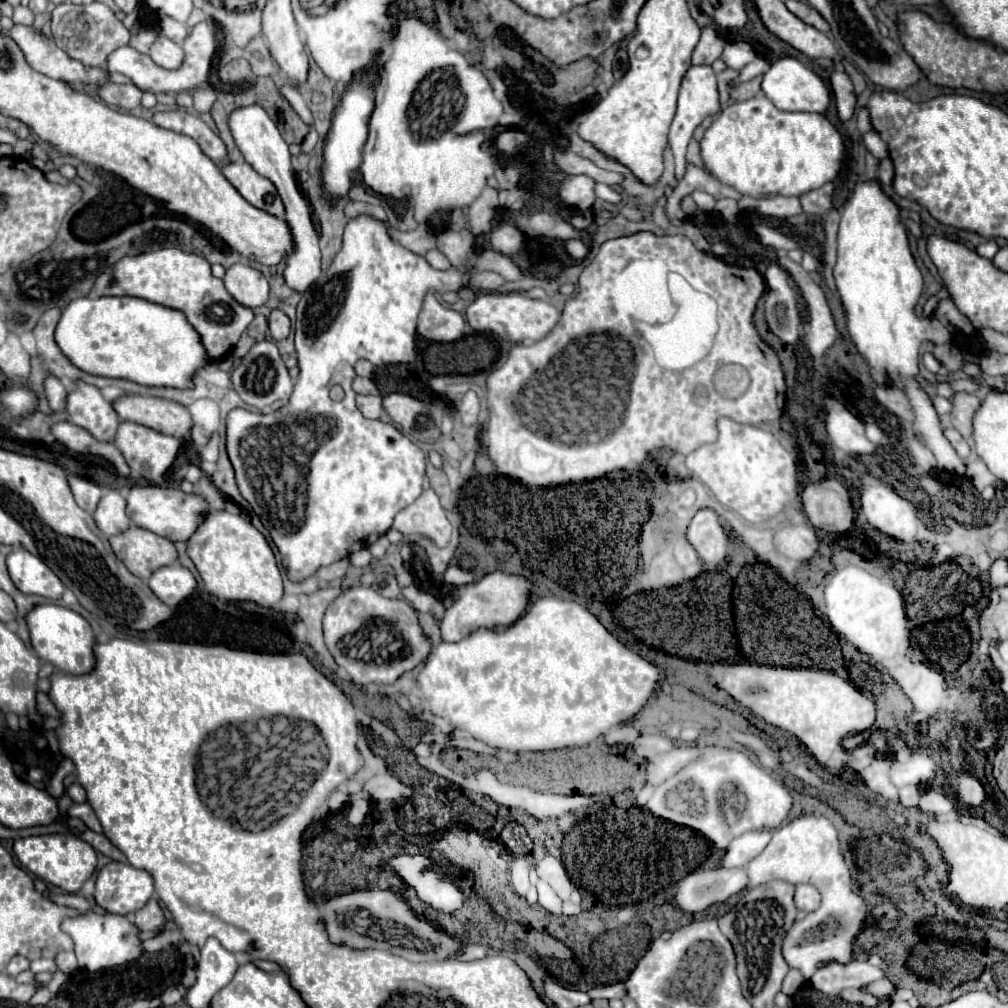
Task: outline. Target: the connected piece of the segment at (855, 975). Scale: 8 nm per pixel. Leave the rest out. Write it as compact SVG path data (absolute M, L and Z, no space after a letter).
M831 961L815 971L811 977L811 983L817 991L827 995L837 995L841 989L847 987L865 987L871 981L877 981L885 977L885 973L879 967L869 965L867 961L849 961L849 963L837 963Z

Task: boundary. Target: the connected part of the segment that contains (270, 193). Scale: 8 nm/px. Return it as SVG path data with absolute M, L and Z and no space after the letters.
M227 163L223 167L223 175L251 205L277 217L285 215L285 207L275 185L267 177L261 177L249 163Z

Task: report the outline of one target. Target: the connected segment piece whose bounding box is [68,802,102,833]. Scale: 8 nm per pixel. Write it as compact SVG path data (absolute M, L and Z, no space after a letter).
M87 802L80 805L73 804L73 806L68 810L68 814L72 817L80 818L89 829L98 833L102 832L99 820Z

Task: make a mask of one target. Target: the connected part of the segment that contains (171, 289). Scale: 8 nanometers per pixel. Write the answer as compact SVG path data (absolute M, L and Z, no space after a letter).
M169 247L169 249L157 249L157 251L147 251L141 255L127 255L123 259L119 259L115 265L107 267L93 285L95 295L131 295L131 297L141 297L147 299L151 303L159 303L171 309L179 309L187 315L189 323L197 329L197 333L203 339L203 345L207 349L209 359L219 361L223 359L239 341L241 333L247 329L247 325L253 321L253 309L237 303L225 289L223 281L211 275L211 265L207 263L205 257L195 255L195 253L187 253L181 251L177 247Z

